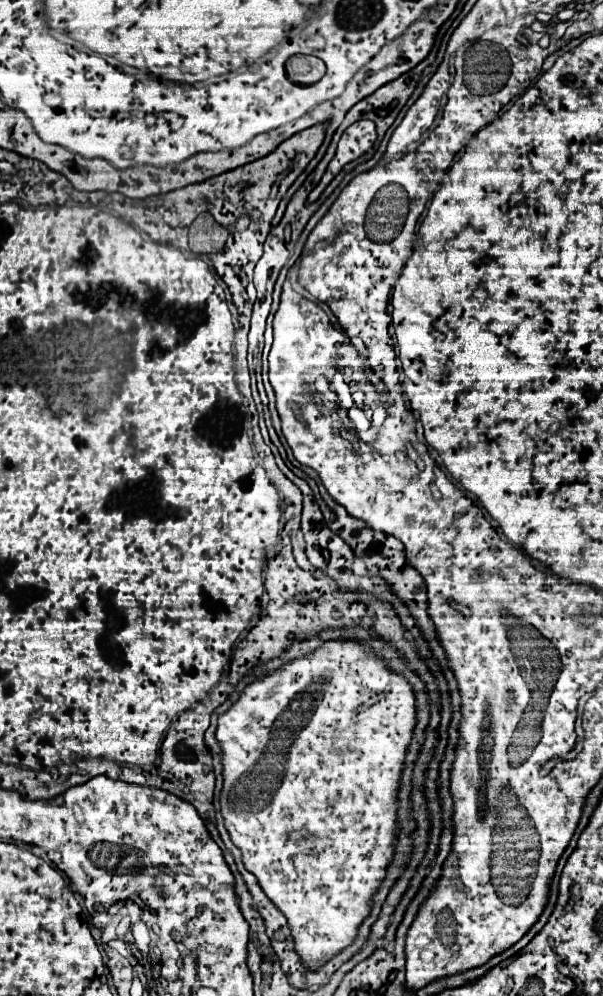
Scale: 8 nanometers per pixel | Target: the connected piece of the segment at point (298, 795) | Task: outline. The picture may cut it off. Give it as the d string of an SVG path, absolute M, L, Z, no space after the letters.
M326 642L314 654L298 658L280 670L272 672L268 678L252 682L238 698L238 702L220 716L216 738L222 744L222 764L224 764L224 788L220 796L222 814L226 830L230 832L232 842L242 852L244 866L256 874L258 884L266 892L266 896L282 910L288 918L288 926L292 930L296 952L300 954L302 962L310 968L322 966L322 962L330 960L338 950L346 948L350 940L354 940L360 922L370 912L370 900L380 886L380 880L386 874L386 866L394 854L394 836L396 836L396 792L398 780L404 764L404 754L412 738L412 728L416 722L414 710L414 694L412 686L402 678L392 674L368 648L356 642Z

